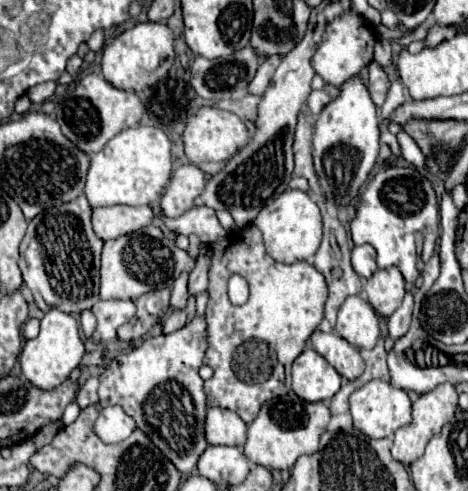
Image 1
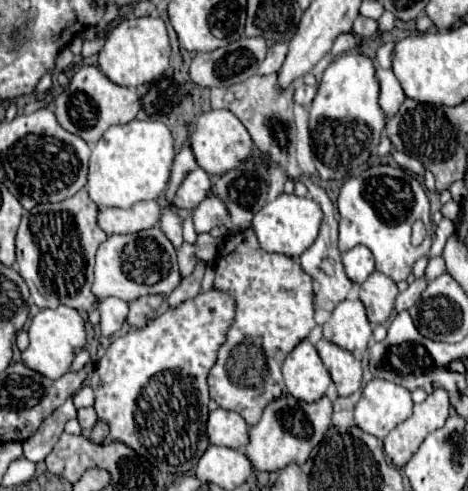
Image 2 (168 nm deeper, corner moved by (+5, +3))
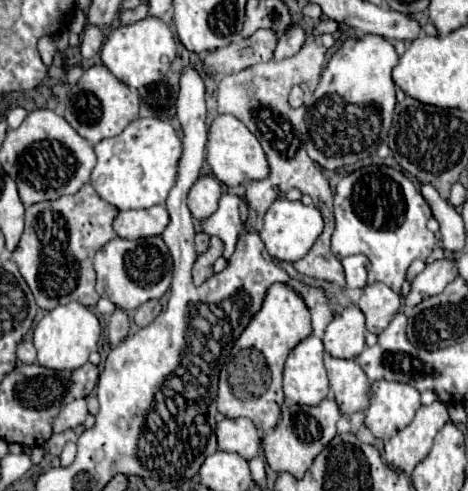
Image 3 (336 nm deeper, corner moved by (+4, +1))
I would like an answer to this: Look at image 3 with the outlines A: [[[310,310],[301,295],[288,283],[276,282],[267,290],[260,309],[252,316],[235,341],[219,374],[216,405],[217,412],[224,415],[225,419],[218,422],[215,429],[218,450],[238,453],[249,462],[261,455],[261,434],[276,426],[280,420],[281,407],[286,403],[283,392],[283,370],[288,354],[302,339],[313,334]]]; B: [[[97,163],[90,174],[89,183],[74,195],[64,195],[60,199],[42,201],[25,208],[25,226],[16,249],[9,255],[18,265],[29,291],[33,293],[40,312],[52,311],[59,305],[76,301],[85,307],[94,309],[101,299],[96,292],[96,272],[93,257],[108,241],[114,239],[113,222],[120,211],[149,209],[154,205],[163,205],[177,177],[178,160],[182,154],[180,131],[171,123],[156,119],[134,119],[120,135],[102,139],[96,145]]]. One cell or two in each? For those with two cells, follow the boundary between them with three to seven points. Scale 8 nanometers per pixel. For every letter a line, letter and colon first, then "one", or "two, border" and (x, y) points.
A: two, border (225, 418), (244, 416), (262, 432)
B: two, border (89, 181), (93, 190), (119, 211)

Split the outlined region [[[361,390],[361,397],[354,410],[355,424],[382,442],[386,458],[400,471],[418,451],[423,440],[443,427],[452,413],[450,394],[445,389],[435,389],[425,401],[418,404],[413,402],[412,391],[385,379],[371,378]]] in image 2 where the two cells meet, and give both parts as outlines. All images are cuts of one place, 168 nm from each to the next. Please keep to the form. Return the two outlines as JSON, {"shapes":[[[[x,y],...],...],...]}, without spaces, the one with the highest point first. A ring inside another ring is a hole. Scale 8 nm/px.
{"shapes":[[[[371,378],[361,390],[354,410],[355,424],[380,441],[412,414],[412,391],[406,387],[385,379]]],[[[435,389],[425,401],[414,404],[411,416],[381,441],[386,458],[400,471],[418,451],[423,440],[445,425],[452,413],[449,397],[445,389]]]]}

